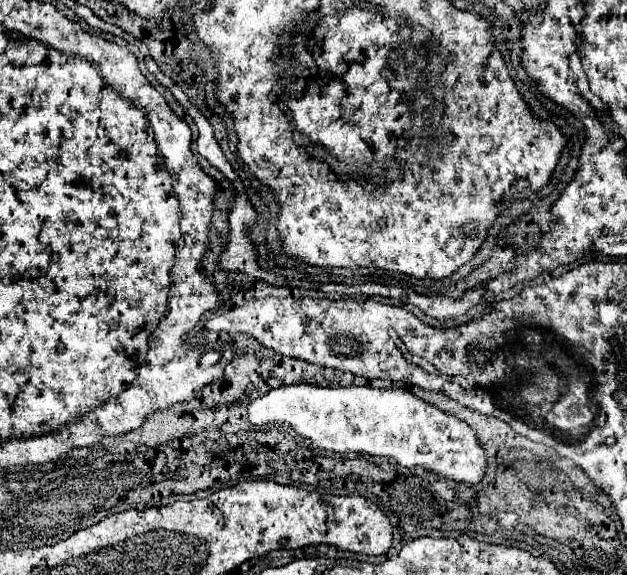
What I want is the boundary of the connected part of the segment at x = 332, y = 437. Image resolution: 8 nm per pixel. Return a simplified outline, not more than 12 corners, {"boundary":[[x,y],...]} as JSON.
{"boundary":[[281,386],[255,426],[477,484],[465,422],[409,390]]}

